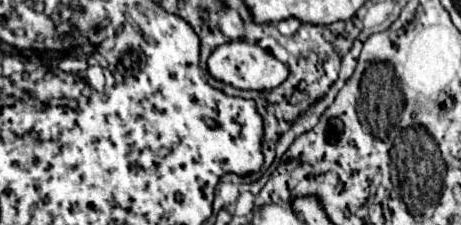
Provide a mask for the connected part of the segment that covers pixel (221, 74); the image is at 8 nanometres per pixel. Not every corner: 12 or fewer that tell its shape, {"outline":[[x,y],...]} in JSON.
{"outline":[[228,41],[209,73],[237,89],[273,89],[287,65],[255,43]]}

